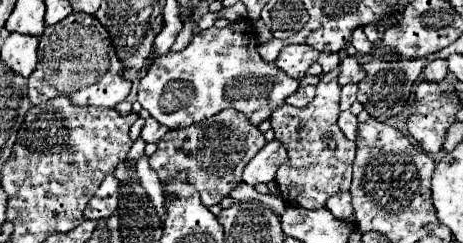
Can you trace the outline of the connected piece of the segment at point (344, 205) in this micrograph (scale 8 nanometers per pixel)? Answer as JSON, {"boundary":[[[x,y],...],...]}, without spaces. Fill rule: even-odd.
{"boundary":[[[342,193],[342,195],[332,195],[326,201],[326,209],[336,217],[336,219],[348,219],[352,215],[352,203],[350,203],[350,195]]]}

